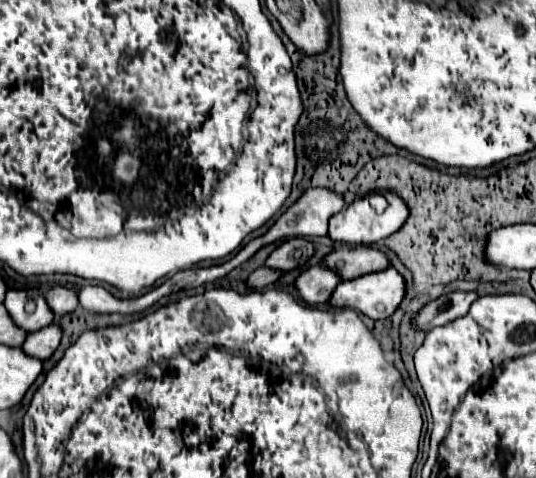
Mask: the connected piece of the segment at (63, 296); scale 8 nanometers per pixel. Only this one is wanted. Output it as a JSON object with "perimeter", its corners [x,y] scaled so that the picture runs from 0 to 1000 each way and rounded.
{"perimeter":[[[101,600],[86,613],[86,630],[104,663],[112,663],[119,655],[134,655],[146,642],[146,609],[127,600]]]}

